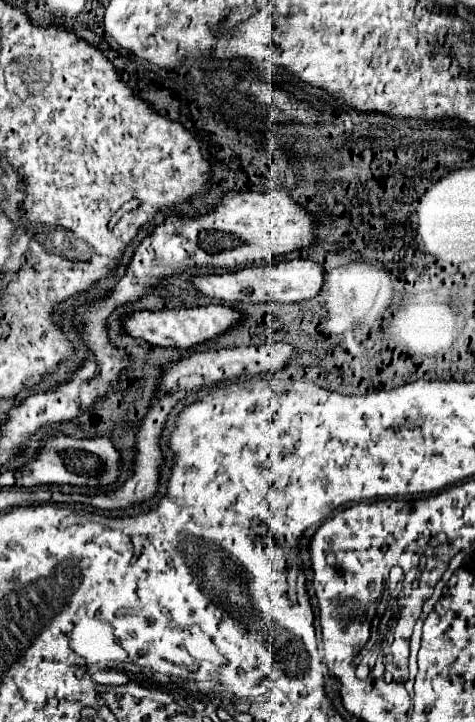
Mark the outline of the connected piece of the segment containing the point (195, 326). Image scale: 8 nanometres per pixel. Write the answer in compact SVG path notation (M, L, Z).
M207 305L197 309L161 309L161 311L133 311L121 319L125 333L131 337L141 337L147 343L161 345L161 347L181 347L189 349L197 343L203 343L207 339L213 339L221 335L225 329L233 327L241 319L241 313L235 309L229 309L225 305Z

